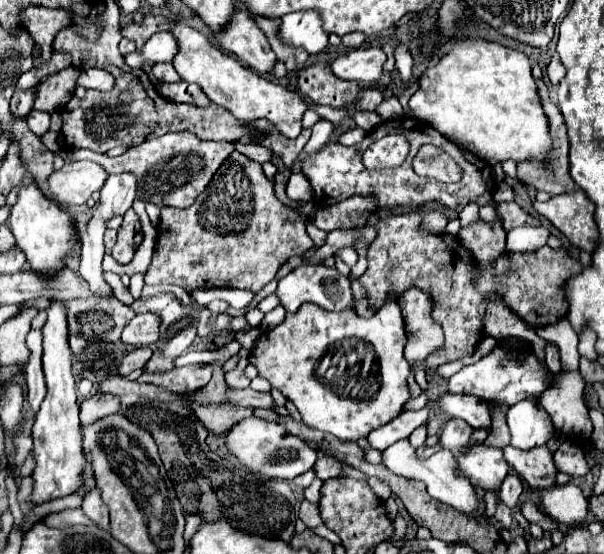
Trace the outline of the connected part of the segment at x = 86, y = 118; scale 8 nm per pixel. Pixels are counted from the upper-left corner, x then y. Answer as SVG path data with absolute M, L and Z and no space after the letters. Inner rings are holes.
M107 55L105 63L109 61L107 71L115 77L115 87L111 91L95 91L95 89L83 89L77 87L75 95L71 101L63 107L61 117L63 117L63 137L65 145L71 149L87 147L95 153L107 153L113 147L119 145L139 145L145 139L151 137L161 137L169 131L191 131L201 139L211 139L211 141L241 141L241 143L257 143L263 147L269 147L275 151L287 167L295 163L295 159L301 155L303 147L307 145L311 137L311 129L303 129L297 139L285 139L273 123L267 119L257 119L253 123L243 123L235 119L227 109L211 103L209 107L195 107L189 103L173 103L167 101L159 95L159 91L149 83L147 75L141 69L131 71L131 67L125 65L123 57L117 55ZM121 91L131 91L135 101L129 105L119 105L119 93Z

